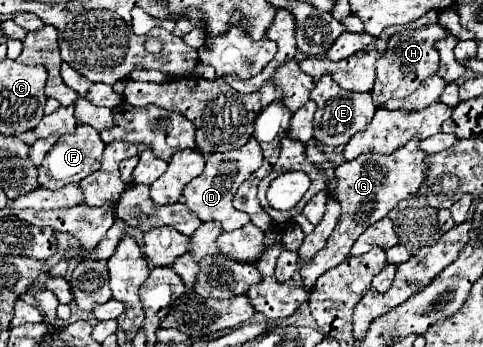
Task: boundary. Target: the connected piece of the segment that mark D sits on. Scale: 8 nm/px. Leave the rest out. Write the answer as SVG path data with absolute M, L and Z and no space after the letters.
M250 139L244 147L236 149L236 151L226 151L226 153L212 153L206 159L206 167L202 171L202 175L198 175L196 179L192 179L182 193L182 199L186 203L186 207L196 213L200 217L200 221L208 223L208 221L218 221L222 225L224 231L234 231L244 227L250 217L238 209L232 207L232 197L236 193L236 189L240 187L242 181L246 181L260 165L262 165L262 149L258 145L256 139Z

